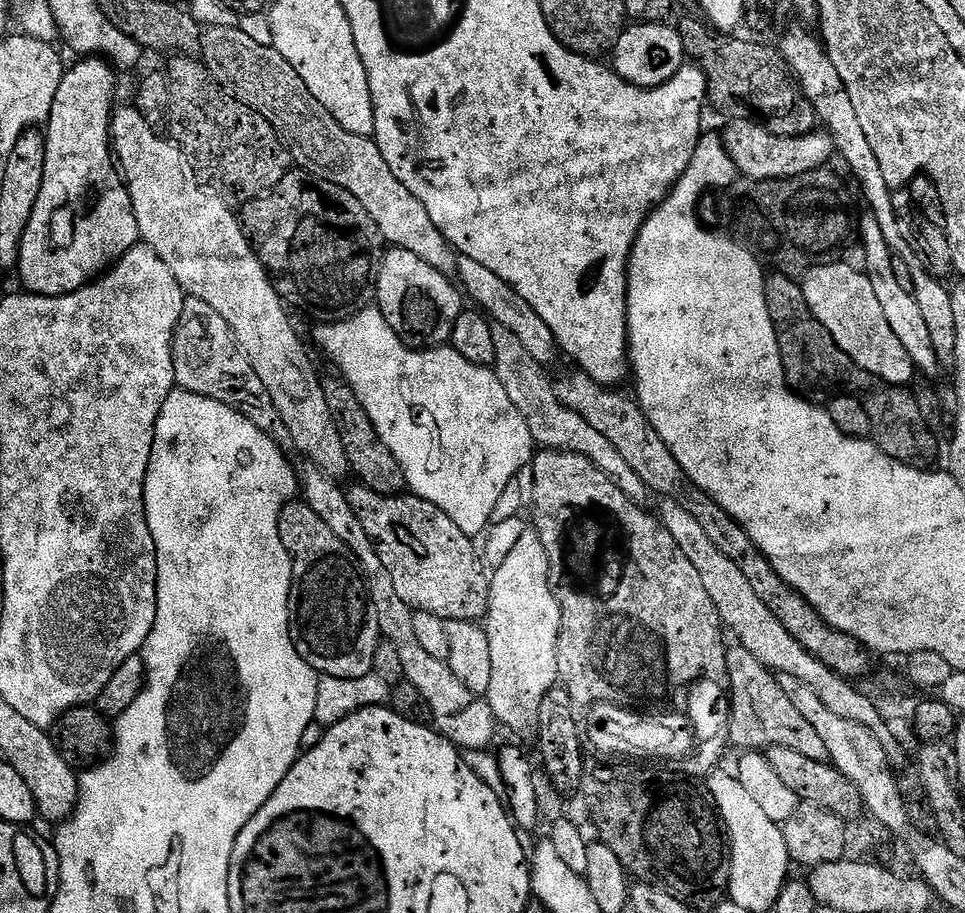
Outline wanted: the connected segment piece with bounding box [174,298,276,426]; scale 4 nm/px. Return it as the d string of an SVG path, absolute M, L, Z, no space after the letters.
M185 299L182 318L176 327L174 359L176 383L183 391L214 398L255 424L268 426L274 420L276 407L266 386L262 386L262 378L258 378L251 360L237 344L226 318L206 306L206 302Z

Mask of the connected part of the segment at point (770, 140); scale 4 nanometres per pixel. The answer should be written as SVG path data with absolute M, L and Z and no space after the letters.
M732 120L729 128L722 132L722 143L734 162L741 177L753 180L787 180L789 175L801 176L804 172L814 172L818 167L816 161L816 144L808 136L775 136L761 124L752 124L749 120Z

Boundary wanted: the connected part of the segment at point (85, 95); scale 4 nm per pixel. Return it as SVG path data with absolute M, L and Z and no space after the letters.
M80 58L77 61L73 68L71 65L65 71L46 121L48 132L44 136L42 190L20 247L18 273L21 282L28 287L25 289L33 296L65 296L85 288L117 264L140 240L138 218L134 214L128 186L114 163L114 152L110 147L117 73L103 58Z

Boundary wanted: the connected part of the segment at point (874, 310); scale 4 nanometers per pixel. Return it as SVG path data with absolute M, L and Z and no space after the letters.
M837 262L818 266L804 273L802 287L810 310L818 318L818 322L822 322L822 326L834 338L836 345L860 367L861 372L875 376L878 380L888 378L890 382L911 385L914 380L912 377L912 372L914 373L913 362L908 357L908 351L904 349L902 342L898 342L898 334L894 334L894 330L890 330L890 322L886 322L886 314L882 312L882 305L878 302L878 294L874 294L872 279L861 269L859 272L858 269L851 268L850 265L844 263Z

